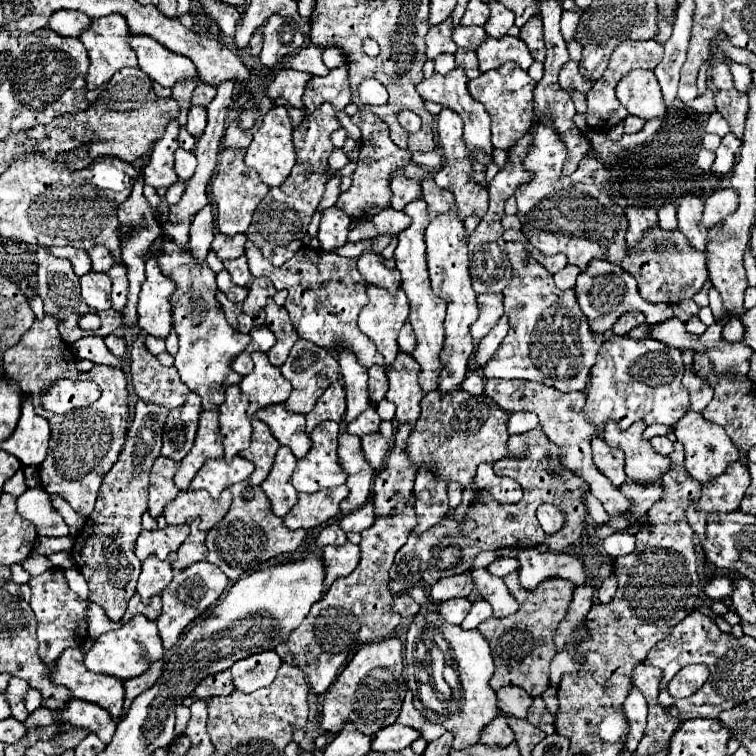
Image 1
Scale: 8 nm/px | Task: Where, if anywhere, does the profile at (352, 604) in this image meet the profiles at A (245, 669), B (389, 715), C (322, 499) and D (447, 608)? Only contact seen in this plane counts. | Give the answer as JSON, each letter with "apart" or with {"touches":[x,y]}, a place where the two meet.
{"A":{"touches":[278,655]},"B":{"touches":[352,657]},"C":"apart","D":"apart"}

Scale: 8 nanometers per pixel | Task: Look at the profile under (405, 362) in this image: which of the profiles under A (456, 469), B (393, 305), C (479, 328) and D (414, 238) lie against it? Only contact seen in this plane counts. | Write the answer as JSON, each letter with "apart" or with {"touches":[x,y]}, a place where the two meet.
{"A":{"touches":[420,410]},"B":{"touches":[394,361]},"C":"apart","D":{"touches":[419,373]}}

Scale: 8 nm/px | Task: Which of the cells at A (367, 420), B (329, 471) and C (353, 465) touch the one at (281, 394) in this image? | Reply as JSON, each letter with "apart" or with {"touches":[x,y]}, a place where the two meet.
{"A":"apart","B":"apart","C":"apart"}

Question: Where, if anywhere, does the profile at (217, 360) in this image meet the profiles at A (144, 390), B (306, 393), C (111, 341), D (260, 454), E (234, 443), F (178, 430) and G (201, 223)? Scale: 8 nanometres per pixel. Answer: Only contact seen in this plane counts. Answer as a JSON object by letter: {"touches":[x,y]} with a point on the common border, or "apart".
{"A":{"touches":[181,378]},"B":"apart","C":"apart","D":"apart","E":{"touches":[224,393]},"F":{"touches":[200,400]},"G":{"touches":[193,257]}}

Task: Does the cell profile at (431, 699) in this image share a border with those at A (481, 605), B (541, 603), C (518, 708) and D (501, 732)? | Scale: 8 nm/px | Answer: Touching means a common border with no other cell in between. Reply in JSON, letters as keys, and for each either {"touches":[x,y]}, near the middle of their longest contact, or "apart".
{"A":{"touches":[467,629]},"B":{"touches":[489,648]},"C":{"touches":[497,700]},"D":{"touches":[485,726]}}

